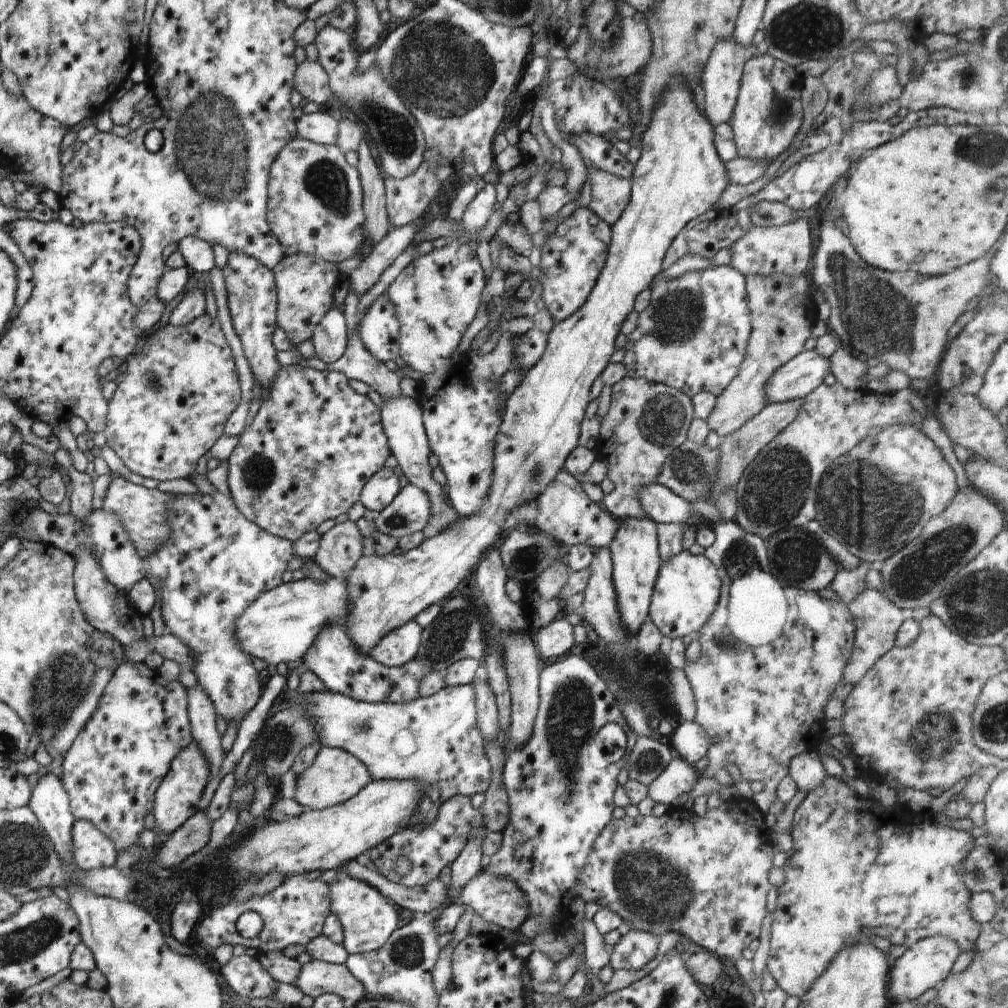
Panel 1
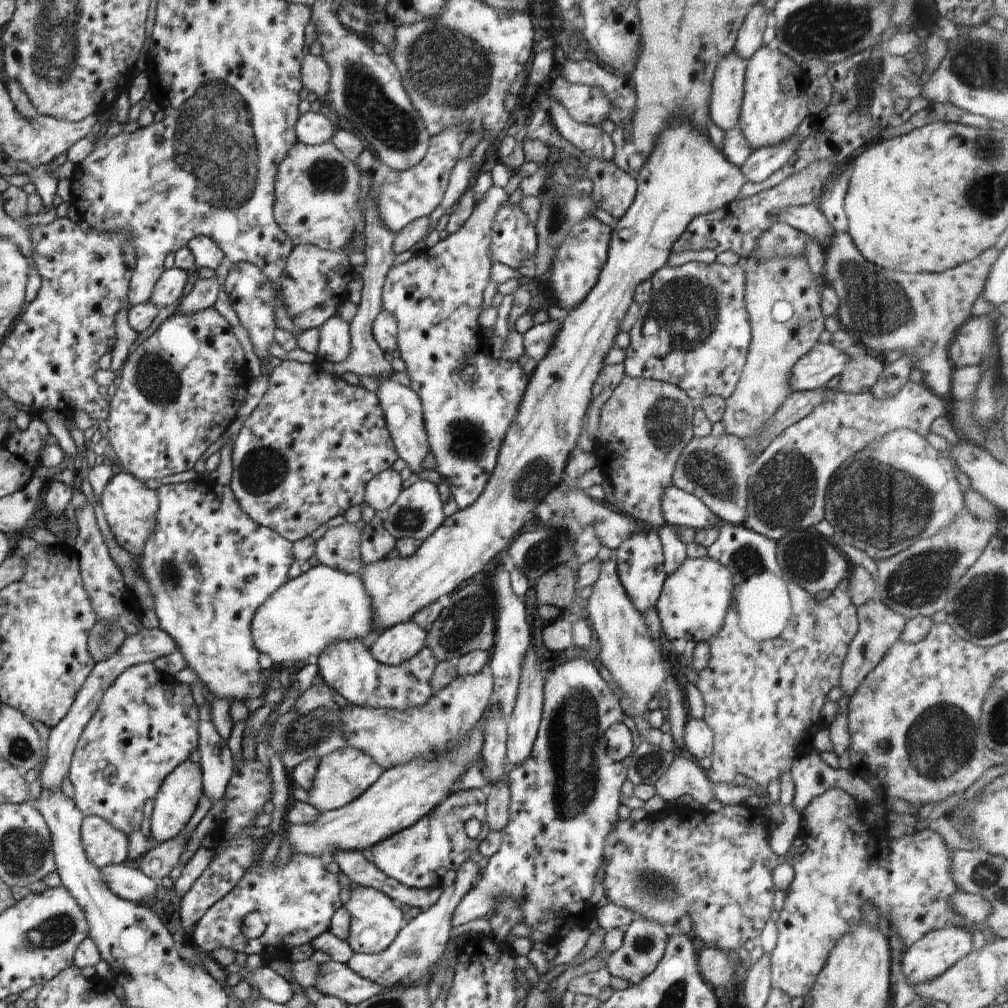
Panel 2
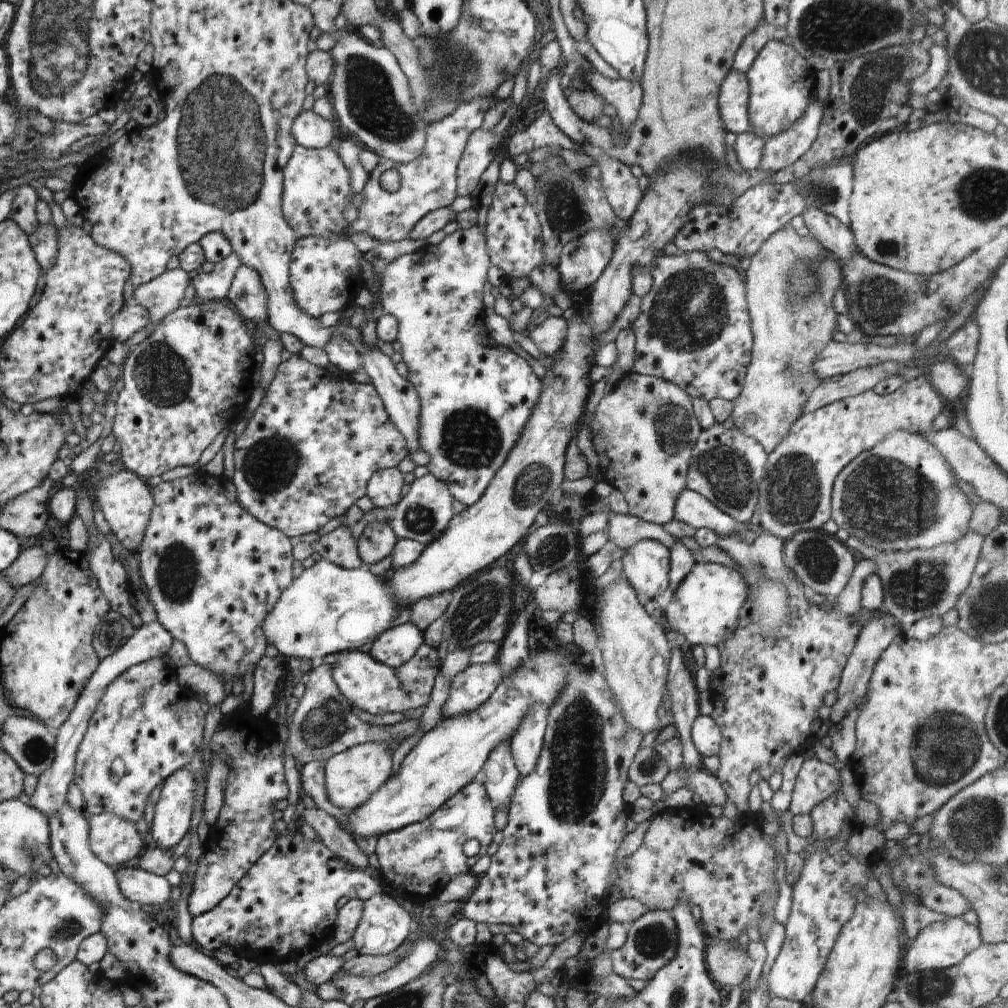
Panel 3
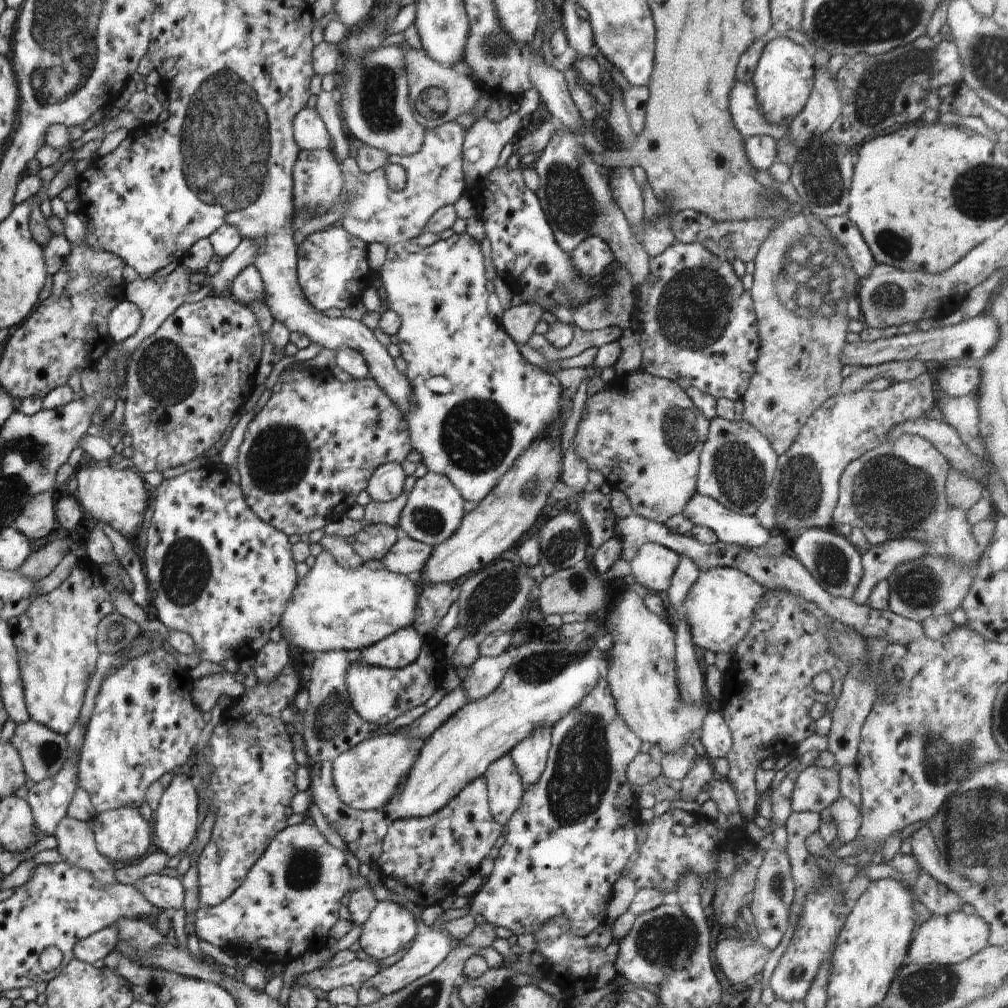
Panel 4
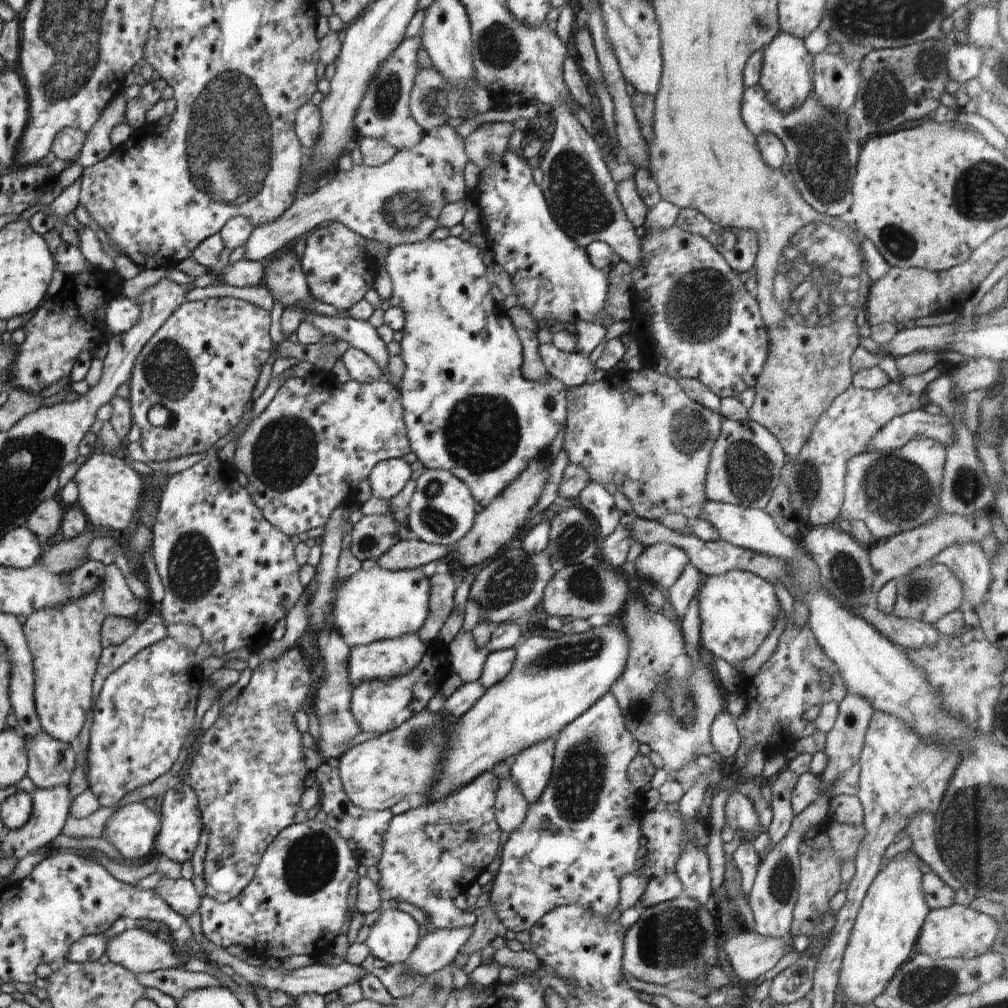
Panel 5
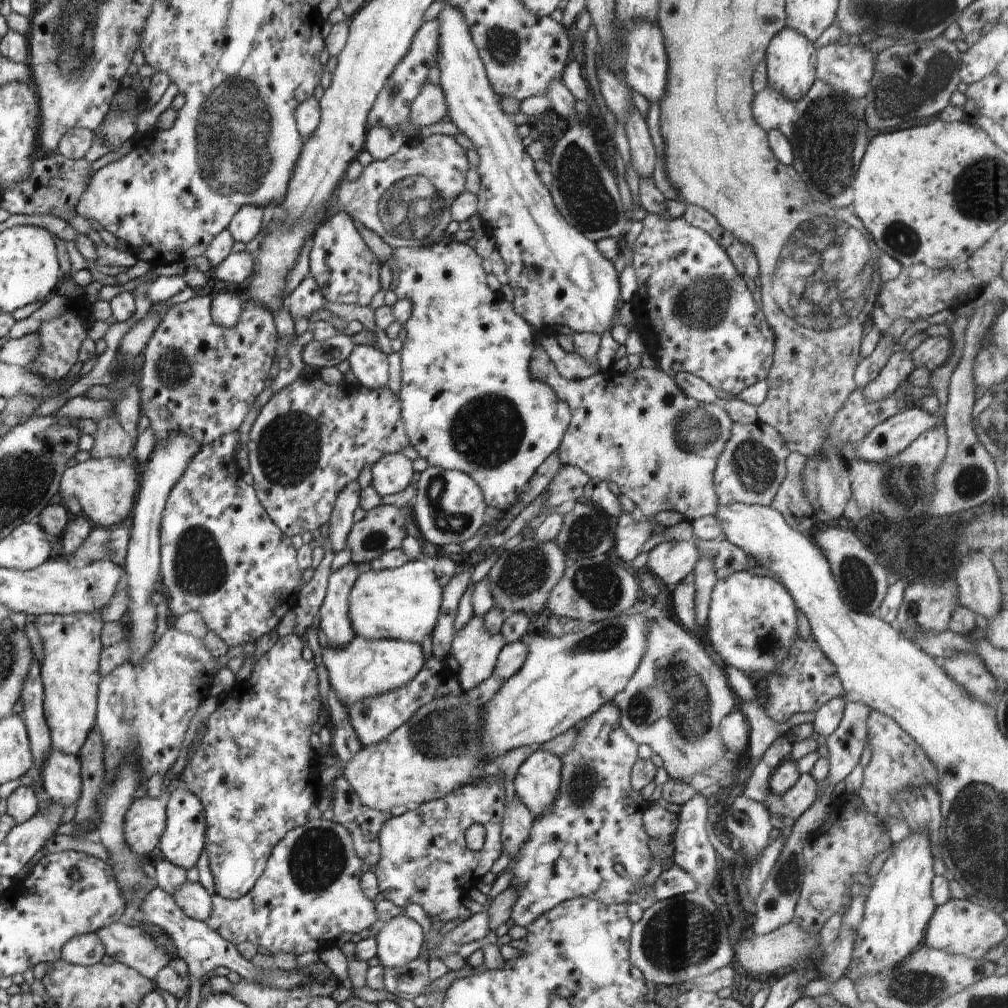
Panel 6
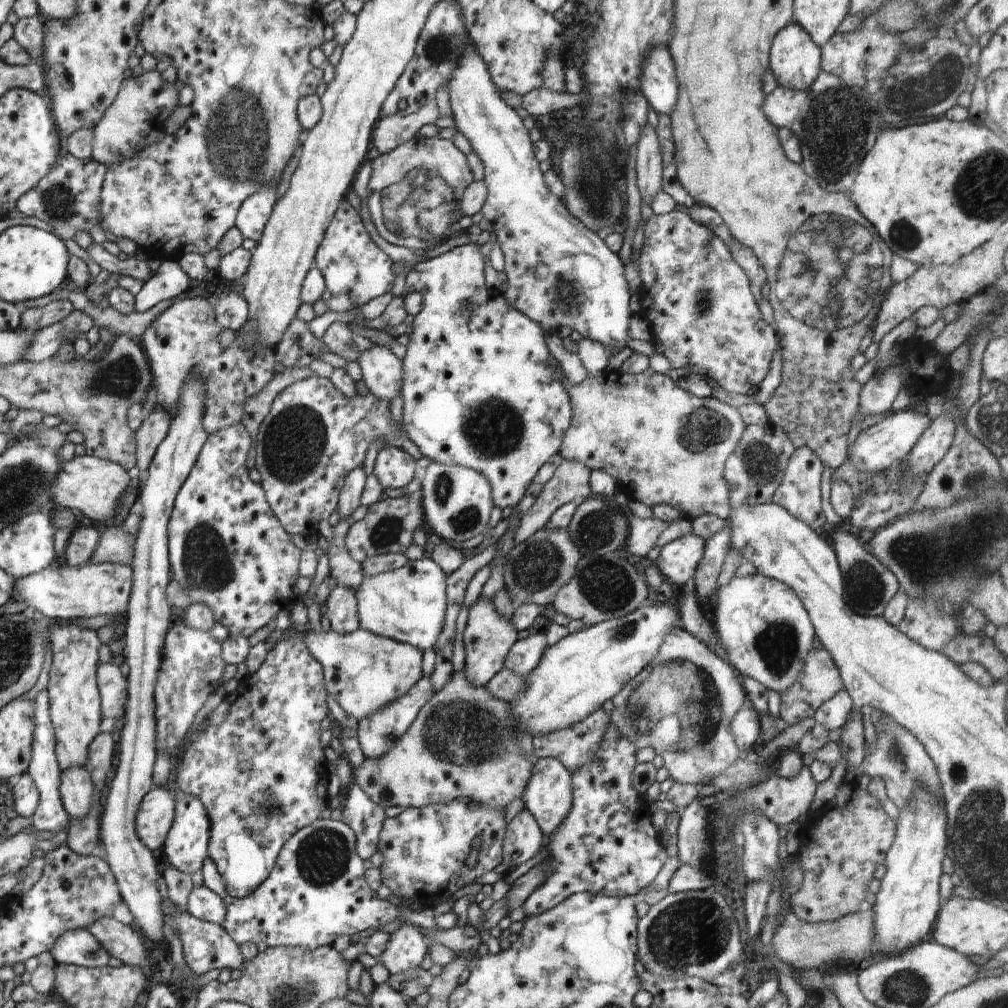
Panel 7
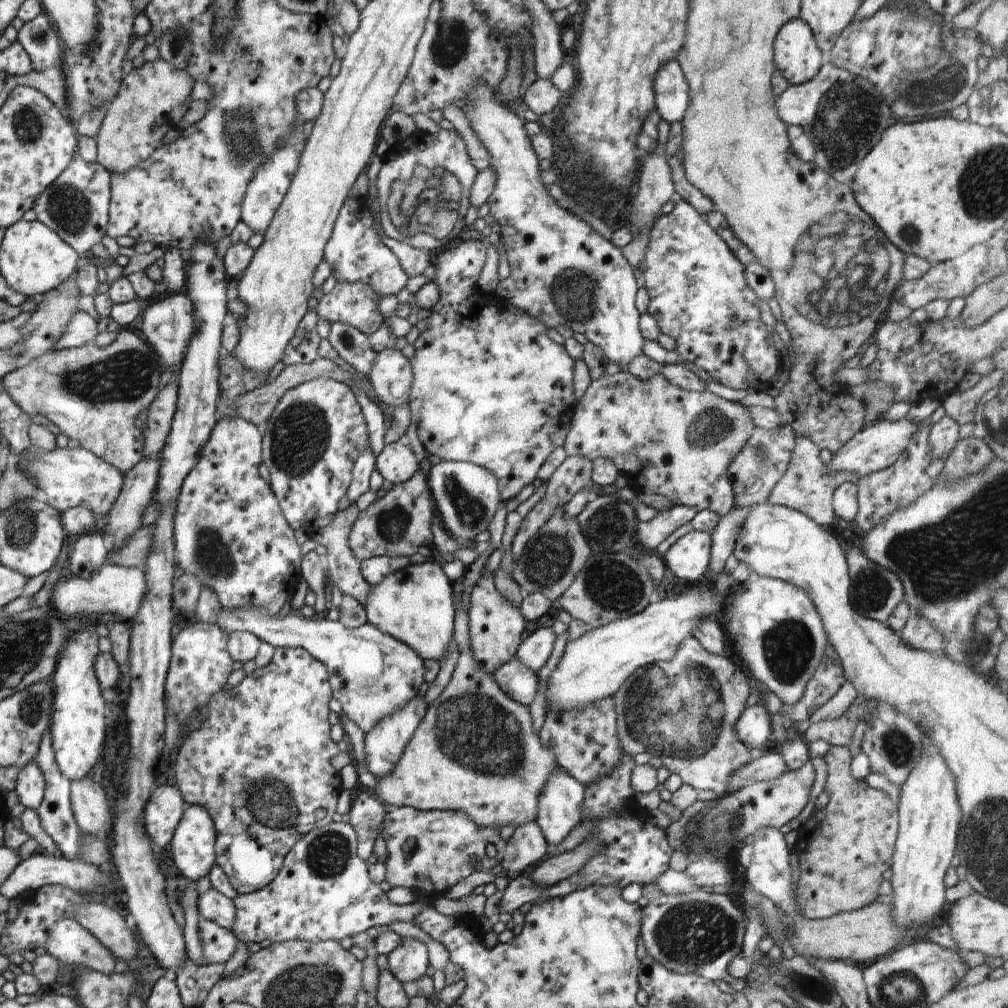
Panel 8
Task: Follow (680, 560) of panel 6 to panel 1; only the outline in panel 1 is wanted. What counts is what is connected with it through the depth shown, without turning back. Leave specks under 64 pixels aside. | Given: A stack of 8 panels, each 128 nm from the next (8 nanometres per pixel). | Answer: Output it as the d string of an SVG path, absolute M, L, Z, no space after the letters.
M648 517L619 520L618 530L608 547L613 564L612 582L617 596L621 623L630 635L636 635L649 617L654 585L663 560L659 553L657 523Z

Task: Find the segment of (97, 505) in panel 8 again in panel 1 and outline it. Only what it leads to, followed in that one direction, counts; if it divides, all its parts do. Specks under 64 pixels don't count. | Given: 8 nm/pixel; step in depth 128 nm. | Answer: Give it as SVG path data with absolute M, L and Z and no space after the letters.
M120 476L112 479L101 508L118 516L136 546L138 556L146 559L155 553L171 535L171 528L167 521L167 509L172 500L173 495L170 493L157 488L150 490L143 486L136 486Z

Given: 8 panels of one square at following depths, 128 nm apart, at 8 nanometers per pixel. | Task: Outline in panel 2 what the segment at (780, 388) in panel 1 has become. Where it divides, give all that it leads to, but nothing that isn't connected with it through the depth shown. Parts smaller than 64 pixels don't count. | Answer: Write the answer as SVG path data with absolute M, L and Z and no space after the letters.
M817 343L794 364L789 379L791 393L827 388L828 382L842 372L845 362L848 362L845 352L830 343Z

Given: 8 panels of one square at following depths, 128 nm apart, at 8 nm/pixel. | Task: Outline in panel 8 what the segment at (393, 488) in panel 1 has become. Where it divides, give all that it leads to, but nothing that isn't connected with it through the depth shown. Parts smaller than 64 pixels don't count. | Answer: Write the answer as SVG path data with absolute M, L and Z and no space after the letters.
M407 443L385 444L375 459L375 468L383 480L390 480L394 485L410 480L419 469L416 456Z

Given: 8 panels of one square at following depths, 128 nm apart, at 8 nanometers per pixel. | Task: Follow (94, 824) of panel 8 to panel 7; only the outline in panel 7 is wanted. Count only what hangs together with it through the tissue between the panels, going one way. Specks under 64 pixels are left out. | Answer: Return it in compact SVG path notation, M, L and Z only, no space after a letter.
M85 765L61 770L58 790L64 810L69 816L72 819L84 819L96 792Z

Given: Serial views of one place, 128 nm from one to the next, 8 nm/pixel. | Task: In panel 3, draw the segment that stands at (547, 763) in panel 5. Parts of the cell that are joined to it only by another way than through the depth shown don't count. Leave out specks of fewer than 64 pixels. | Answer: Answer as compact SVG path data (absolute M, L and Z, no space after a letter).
M534 703L510 738L515 767L521 777L532 772L536 766L544 742L548 713L544 703Z

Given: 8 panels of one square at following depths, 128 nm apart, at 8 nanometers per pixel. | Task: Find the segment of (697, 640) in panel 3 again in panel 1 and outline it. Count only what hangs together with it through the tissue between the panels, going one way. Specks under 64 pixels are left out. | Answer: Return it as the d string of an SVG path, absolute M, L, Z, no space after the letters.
M682 549L661 564L654 585L649 608L650 620L659 628L662 636L682 639L690 636L698 639L701 626L707 623L717 607L721 589L721 578L717 568L706 555L694 555Z

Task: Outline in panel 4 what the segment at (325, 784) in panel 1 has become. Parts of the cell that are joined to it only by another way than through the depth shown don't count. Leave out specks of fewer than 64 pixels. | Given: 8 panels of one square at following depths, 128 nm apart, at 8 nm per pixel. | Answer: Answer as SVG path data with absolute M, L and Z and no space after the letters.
M394 732L363 740L343 752L332 762L333 780L340 800L346 806L359 811L383 810L390 797L397 791L400 780L408 776L410 767L419 755L421 744L421 740L410 739Z

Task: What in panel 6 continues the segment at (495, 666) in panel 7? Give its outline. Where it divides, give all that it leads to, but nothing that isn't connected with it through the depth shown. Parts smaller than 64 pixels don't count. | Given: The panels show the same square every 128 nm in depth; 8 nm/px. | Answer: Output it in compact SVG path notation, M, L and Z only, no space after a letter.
M473 616L451 642L450 654L458 660L458 686L463 692L477 687L492 675L498 653L506 644L503 636L485 630L482 616Z

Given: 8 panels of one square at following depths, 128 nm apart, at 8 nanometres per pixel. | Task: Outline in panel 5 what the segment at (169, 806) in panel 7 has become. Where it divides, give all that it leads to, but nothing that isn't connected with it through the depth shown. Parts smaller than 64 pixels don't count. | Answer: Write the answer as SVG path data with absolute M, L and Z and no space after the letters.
M128 803L116 808L116 814L104 827L103 836L122 854L124 860L144 858L155 846L155 838L160 828L158 816L143 803Z

